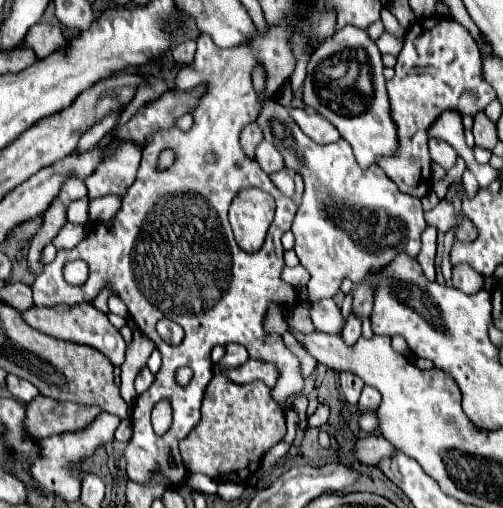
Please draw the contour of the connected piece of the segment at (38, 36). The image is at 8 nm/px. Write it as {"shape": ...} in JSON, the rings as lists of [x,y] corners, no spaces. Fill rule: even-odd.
{"shape":[[[35,24],[35,26],[31,26],[31,32],[27,32],[27,36],[23,36],[19,46],[31,48],[39,58],[45,58],[53,50],[65,46],[65,38],[63,38],[59,26]]]}

